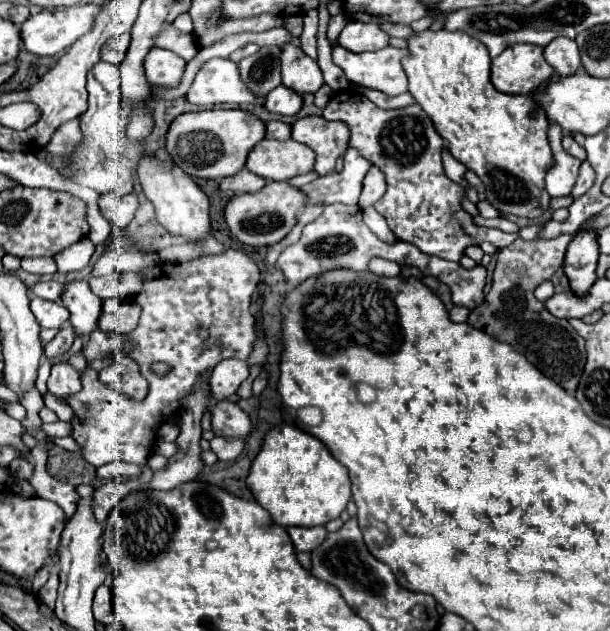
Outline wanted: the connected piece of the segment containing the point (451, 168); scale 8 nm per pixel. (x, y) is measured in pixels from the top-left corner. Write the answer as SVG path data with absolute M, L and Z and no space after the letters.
M446 147L442 149L442 163L444 163L444 171L446 171L446 175L448 175L448 177L452 177L452 181L456 181L456 183L460 183L460 185L468 187L468 183L462 179L462 175L464 175L466 167L464 167L462 163L458 163L458 161L450 155L450 151L448 151Z

